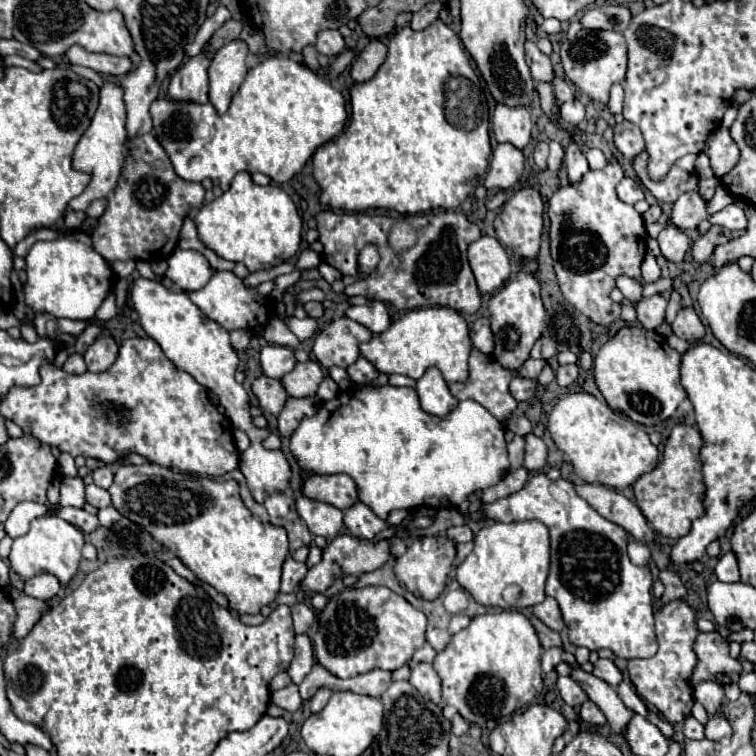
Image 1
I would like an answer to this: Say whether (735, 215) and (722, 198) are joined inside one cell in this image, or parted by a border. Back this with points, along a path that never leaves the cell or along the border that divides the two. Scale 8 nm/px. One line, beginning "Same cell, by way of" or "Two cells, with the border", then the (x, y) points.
Two cells, with the border (708, 214), (714, 214), (715, 212), (718, 212), (719, 210), (726, 208), (729, 204), (734, 203)

